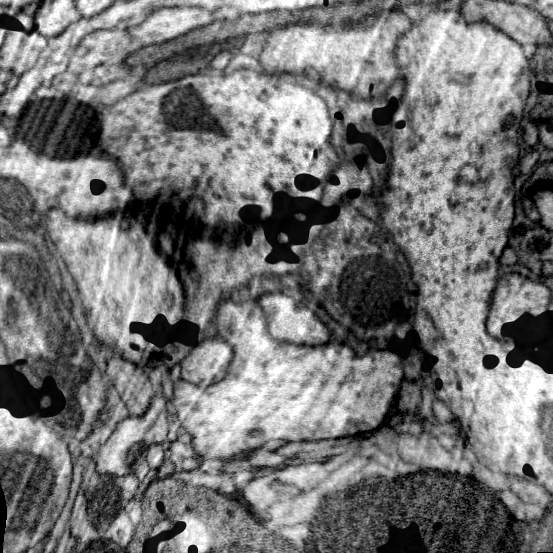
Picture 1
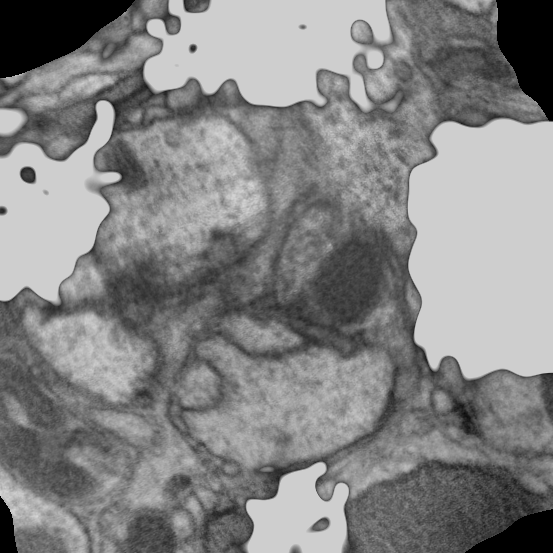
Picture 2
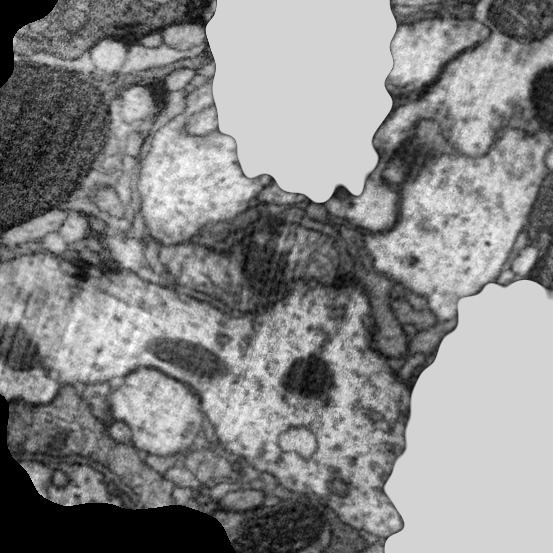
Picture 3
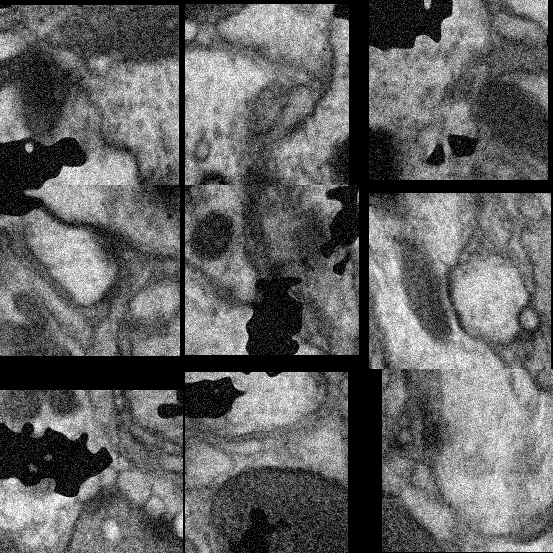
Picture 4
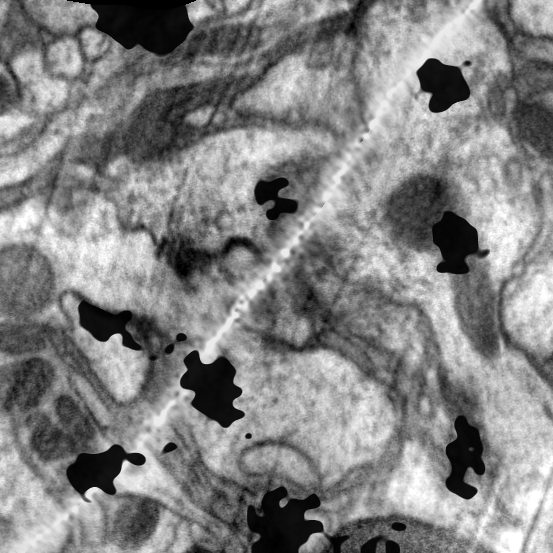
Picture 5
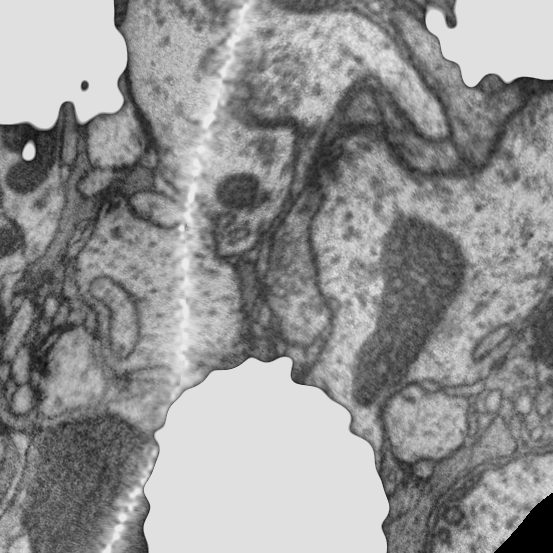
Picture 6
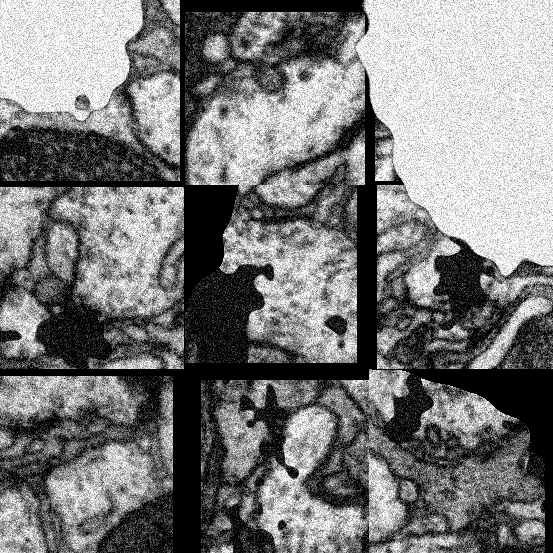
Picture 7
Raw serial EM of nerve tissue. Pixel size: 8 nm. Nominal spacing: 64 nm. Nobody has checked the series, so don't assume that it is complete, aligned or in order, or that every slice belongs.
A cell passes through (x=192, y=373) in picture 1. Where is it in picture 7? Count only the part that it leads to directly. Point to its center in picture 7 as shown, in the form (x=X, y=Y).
(x=63, y=250)

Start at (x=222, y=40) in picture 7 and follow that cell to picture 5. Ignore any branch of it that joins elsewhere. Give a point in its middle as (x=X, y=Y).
(x=114, y=170)

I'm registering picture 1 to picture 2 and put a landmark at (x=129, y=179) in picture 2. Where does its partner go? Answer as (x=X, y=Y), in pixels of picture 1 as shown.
(x=187, y=119)

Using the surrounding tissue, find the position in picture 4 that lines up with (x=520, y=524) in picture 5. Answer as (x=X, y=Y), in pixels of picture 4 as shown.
(x=454, y=507)

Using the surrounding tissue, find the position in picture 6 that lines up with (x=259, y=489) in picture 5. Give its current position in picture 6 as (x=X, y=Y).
(x=84, y=310)

